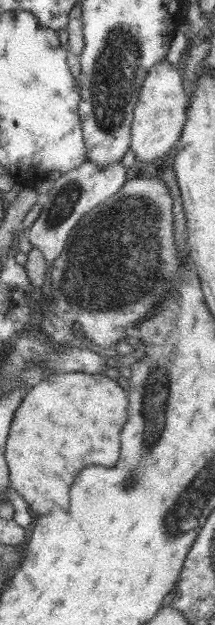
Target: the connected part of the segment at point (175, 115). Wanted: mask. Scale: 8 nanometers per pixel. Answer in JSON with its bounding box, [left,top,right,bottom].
[131,59,189,164]

